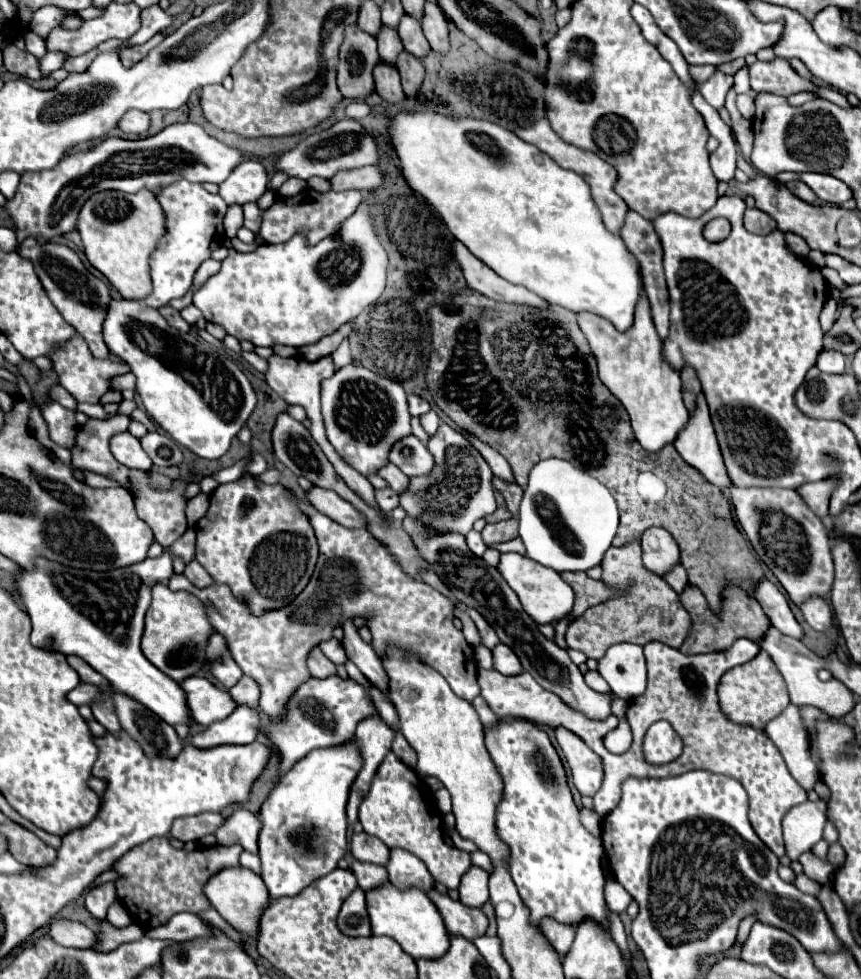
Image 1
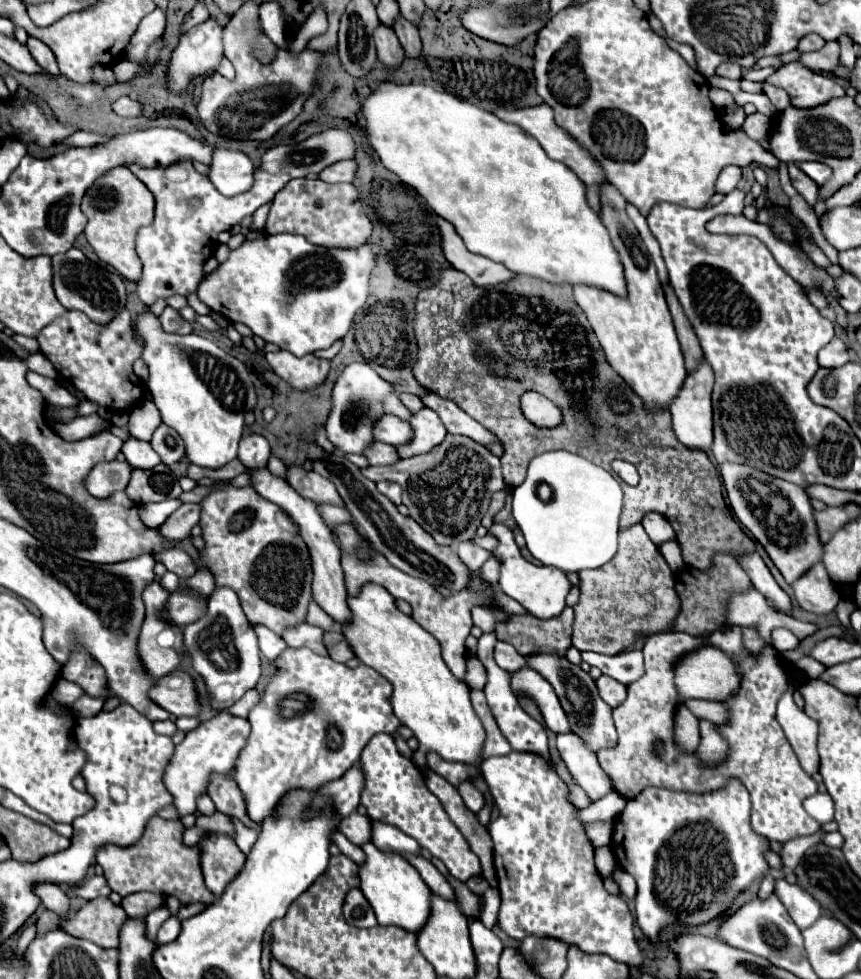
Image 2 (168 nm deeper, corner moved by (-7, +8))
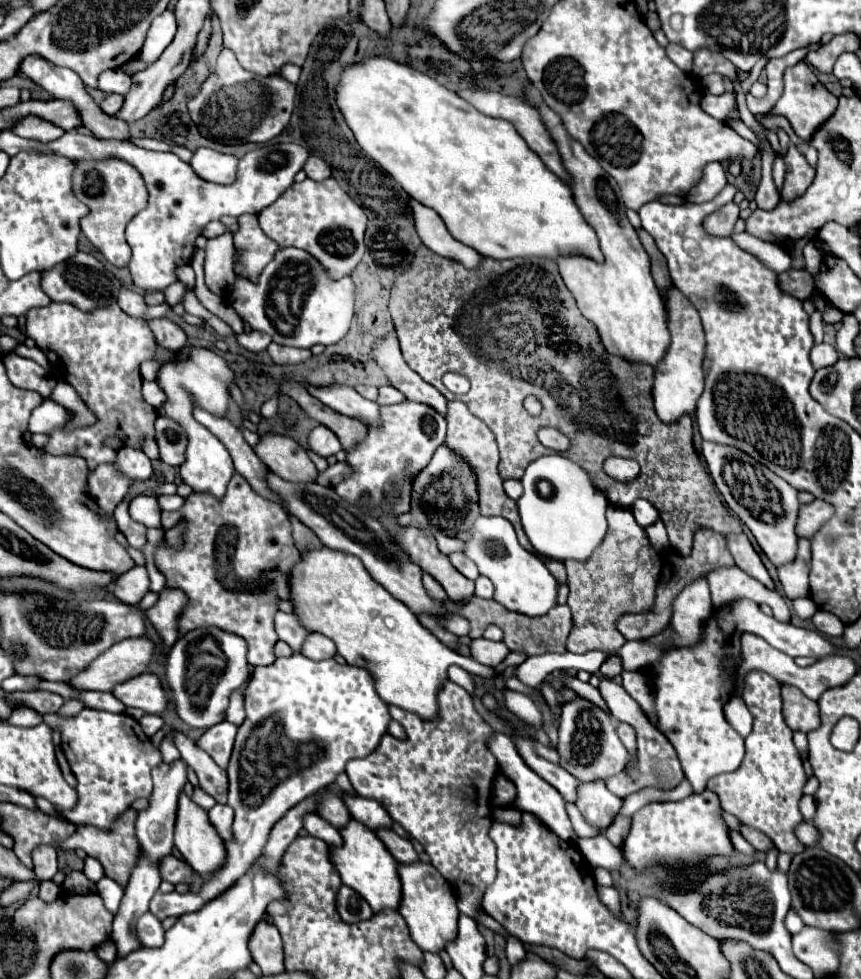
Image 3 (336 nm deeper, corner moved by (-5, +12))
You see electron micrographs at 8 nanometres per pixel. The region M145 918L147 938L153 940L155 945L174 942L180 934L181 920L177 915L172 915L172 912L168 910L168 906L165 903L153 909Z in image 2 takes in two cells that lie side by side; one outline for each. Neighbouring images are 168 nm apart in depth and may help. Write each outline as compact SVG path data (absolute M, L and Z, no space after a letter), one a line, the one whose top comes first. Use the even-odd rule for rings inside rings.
M162 903L162 906L156 907L156 909L153 909L150 914L147 914L147 916L145 916L147 926L147 938L154 941L157 930L159 930L160 926L162 926L162 924L164 924L164 922L171 917L172 912L168 910L168 906L166 906L165 903Z
M172 915L172 917L168 918L168 920L160 926L160 929L157 930L153 943L155 943L155 945L163 945L168 944L169 942L174 942L176 937L179 936L180 930L181 920L177 915Z

